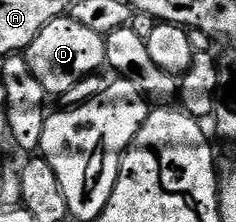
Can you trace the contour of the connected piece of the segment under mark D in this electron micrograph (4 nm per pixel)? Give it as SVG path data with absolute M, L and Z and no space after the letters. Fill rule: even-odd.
M71 16L55 18L34 36L34 40L28 45L26 57L30 64L30 72L34 72L34 80L42 84L42 88L50 96L62 96L74 88L84 78L97 73L105 65L104 47L105 35L93 32L78 24Z

